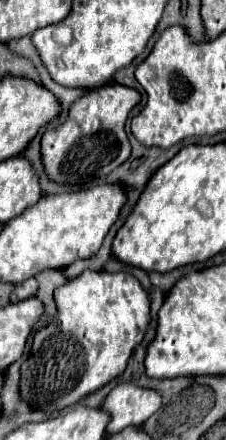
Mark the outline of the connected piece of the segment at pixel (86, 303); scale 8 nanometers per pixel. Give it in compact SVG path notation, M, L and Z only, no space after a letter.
M87 271L59 285L53 299L57 303L57 325L47 323L37 329L19 379L23 401L45 413L69 407L117 379L149 325L149 297L131 273Z

